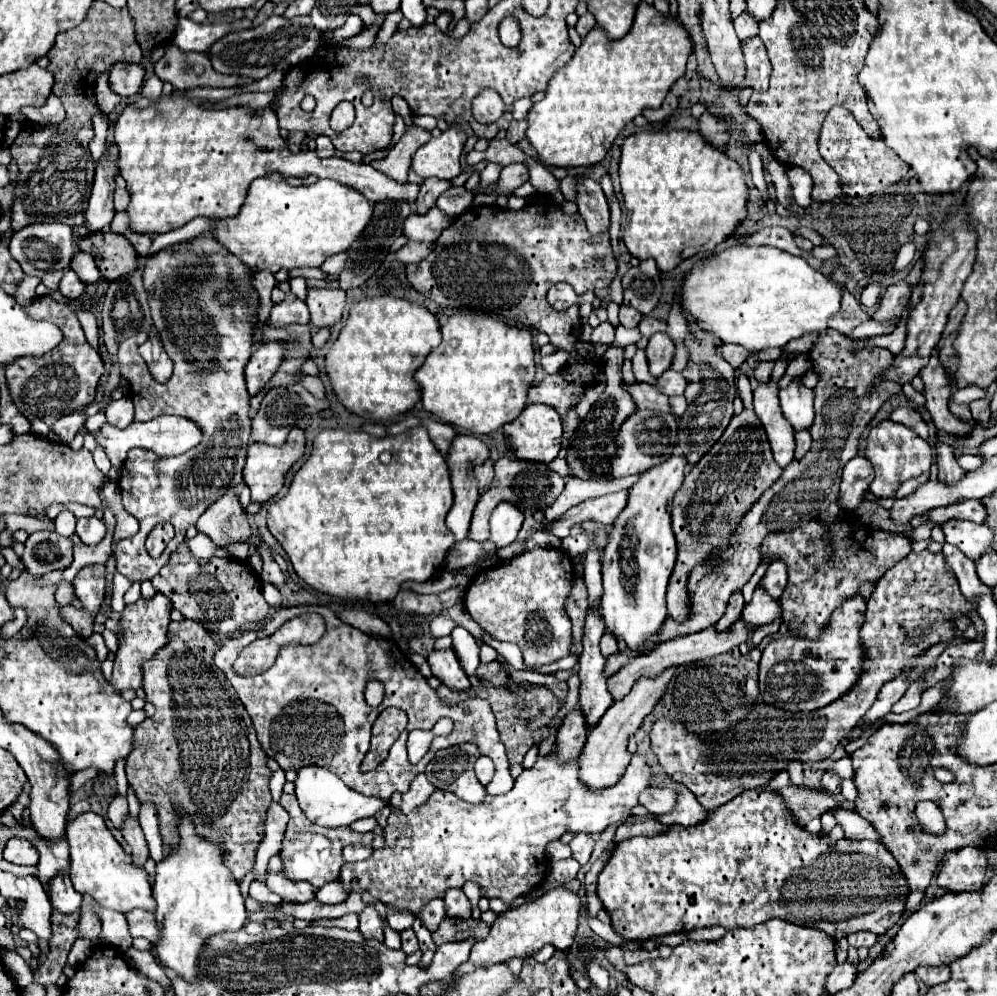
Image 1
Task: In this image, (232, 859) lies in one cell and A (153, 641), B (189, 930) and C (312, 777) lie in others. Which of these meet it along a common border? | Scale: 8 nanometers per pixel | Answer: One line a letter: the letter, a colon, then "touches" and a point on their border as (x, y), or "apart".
A: touches (156, 653)
B: touches (205, 839)
C: apart

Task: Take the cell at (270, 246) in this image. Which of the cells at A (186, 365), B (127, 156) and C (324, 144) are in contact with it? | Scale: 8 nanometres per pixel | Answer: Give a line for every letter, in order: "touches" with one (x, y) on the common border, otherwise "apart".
A: touches (233, 253)
B: touches (350, 186)
C: apart

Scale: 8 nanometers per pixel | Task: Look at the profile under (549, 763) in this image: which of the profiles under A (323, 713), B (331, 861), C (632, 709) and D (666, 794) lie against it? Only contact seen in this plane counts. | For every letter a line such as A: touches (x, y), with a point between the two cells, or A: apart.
A: touches (504, 793)
B: touches (340, 871)
C: touches (600, 787)
D: touches (641, 792)

